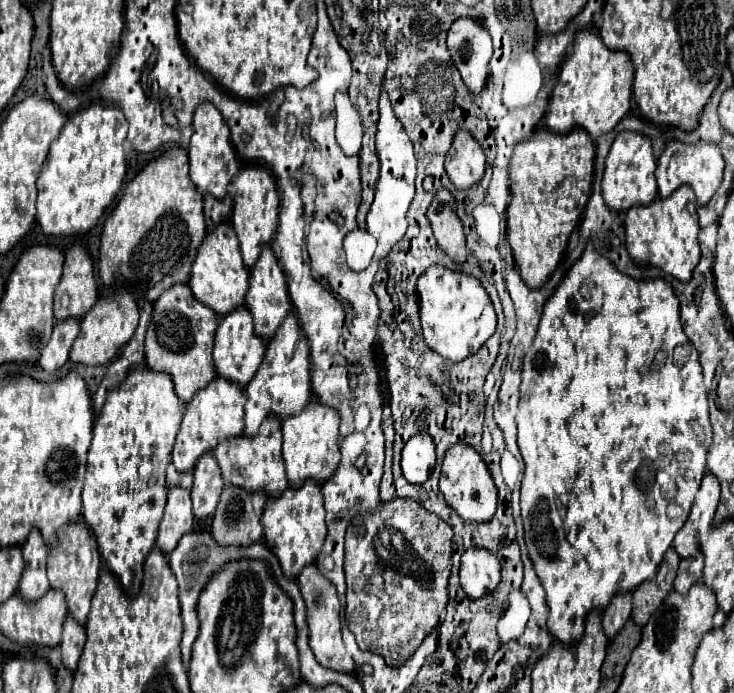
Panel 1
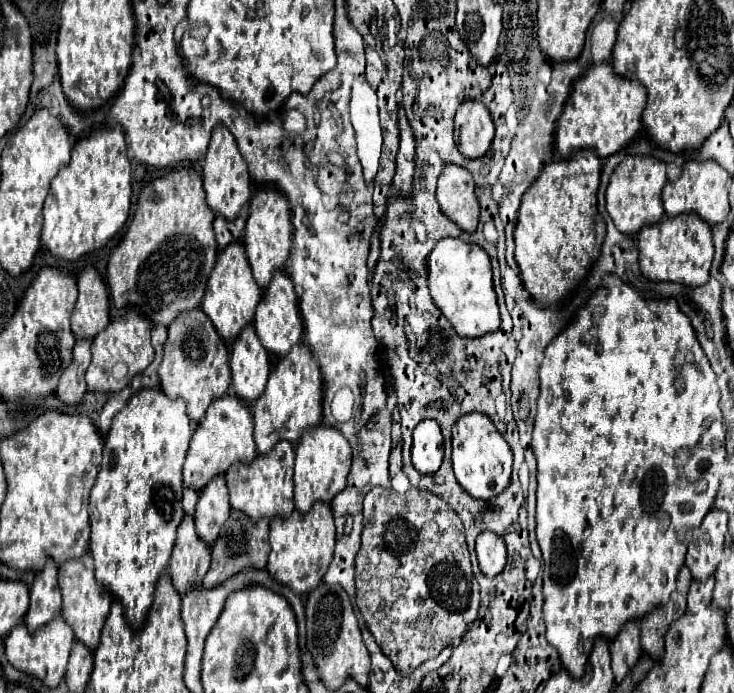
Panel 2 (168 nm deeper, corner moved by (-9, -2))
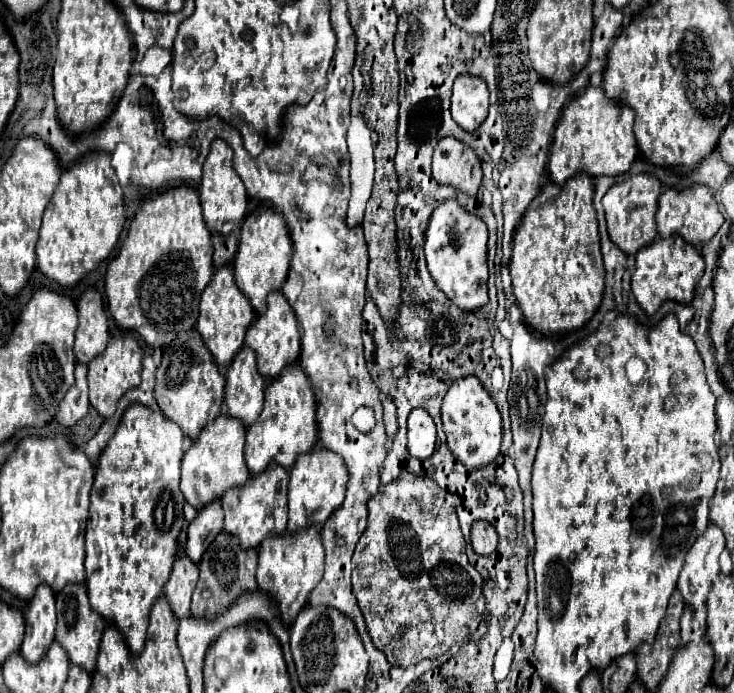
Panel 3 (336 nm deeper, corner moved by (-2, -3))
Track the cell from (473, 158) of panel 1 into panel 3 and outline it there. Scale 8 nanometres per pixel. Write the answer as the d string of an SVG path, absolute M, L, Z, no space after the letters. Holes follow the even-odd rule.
M460 75L452 87L452 119L474 133L488 117L488 87L480 77Z

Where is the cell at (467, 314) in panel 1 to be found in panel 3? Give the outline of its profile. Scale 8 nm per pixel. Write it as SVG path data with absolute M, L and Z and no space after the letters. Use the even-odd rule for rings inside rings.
M444 201L434 209L424 245L428 271L438 289L442 289L442 293L446 295L446 299L460 307L462 311L476 311L488 301L486 243L488 243L486 225L478 217L466 213L456 201Z

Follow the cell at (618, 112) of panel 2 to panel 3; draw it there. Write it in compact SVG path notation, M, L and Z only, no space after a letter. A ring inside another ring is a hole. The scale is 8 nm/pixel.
M588 85L580 97L574 97L564 109L554 129L554 141L550 147L548 171L554 183L564 185L568 177L584 171L592 177L626 173L638 155L636 137L632 131L634 111L628 105L612 103L604 97L602 87Z

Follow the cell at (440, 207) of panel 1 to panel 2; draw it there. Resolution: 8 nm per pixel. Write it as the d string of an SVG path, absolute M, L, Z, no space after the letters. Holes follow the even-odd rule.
M445 164L439 180L437 180L437 200L441 204L441 210L445 216L455 220L463 230L473 232L479 222L479 200L475 194L475 180L471 172L457 164Z

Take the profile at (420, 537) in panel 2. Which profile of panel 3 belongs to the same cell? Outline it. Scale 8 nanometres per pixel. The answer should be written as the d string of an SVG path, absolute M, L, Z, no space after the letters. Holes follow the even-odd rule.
M406 471L368 501L368 527L362 533L354 551L352 591L366 619L368 633L376 649L380 649L392 665L410 667L422 659L440 657L452 643L466 643L470 631L478 627L484 613L482 577L468 563L466 543L462 557L462 531L456 509L448 501L442 487L426 477L416 477Z

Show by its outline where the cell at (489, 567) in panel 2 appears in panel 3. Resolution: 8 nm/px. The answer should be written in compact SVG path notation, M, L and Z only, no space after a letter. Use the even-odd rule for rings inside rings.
M476 521L470 531L472 549L478 555L492 555L498 545L498 533L488 521Z

